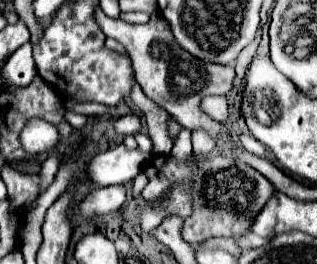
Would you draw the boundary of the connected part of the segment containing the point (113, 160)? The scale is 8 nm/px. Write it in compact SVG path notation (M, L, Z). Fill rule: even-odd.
M117 145L115 149L97 153L87 163L87 171L91 181L101 187L125 185L131 183L143 171L143 165L149 159L151 159L149 153L143 153L139 149L127 149L125 145Z

